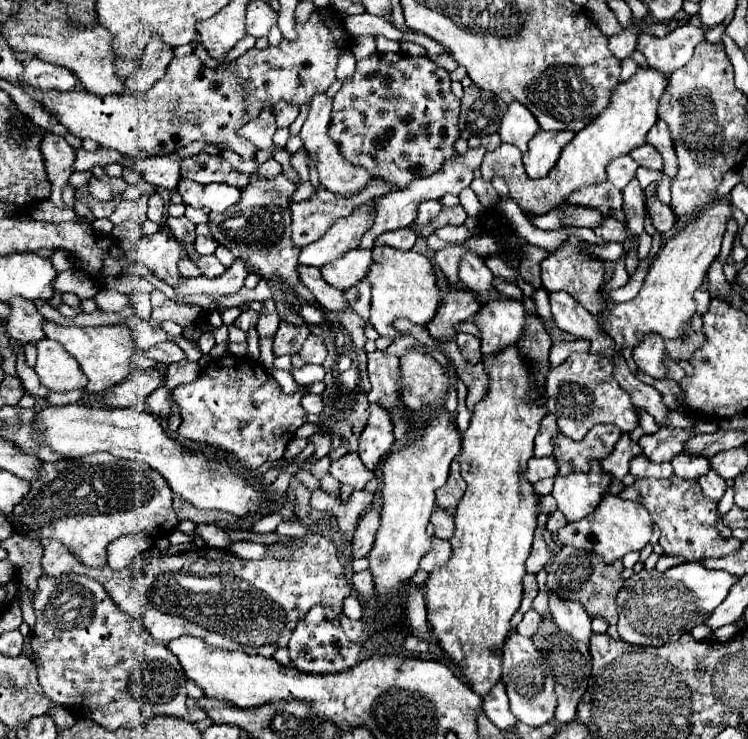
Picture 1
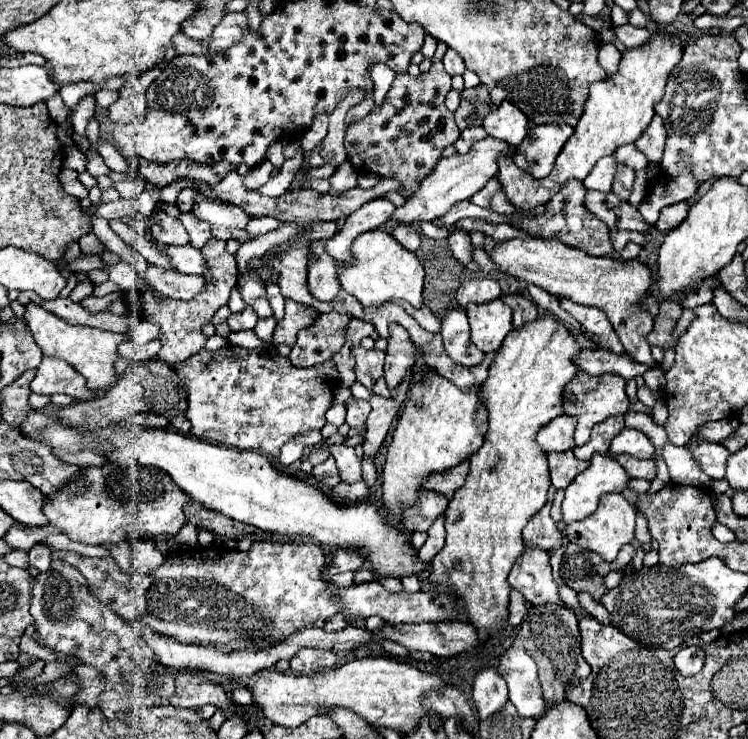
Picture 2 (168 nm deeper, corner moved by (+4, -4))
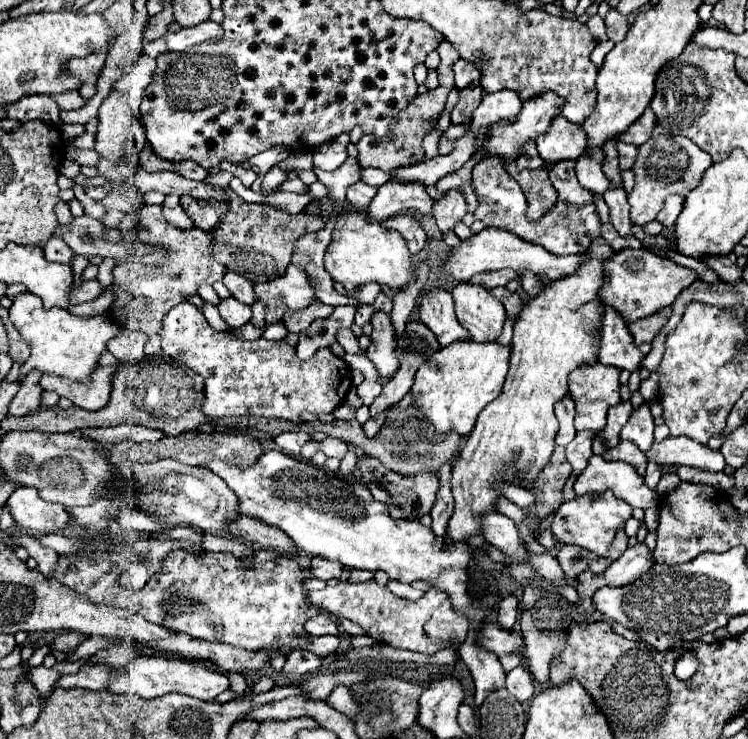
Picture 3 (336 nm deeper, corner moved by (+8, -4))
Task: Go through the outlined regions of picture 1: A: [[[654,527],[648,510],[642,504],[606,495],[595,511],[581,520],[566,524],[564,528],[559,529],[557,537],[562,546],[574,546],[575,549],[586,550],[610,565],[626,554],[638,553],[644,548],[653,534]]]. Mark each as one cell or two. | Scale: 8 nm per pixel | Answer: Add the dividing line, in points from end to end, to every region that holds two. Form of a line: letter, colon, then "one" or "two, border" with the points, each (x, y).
A: one

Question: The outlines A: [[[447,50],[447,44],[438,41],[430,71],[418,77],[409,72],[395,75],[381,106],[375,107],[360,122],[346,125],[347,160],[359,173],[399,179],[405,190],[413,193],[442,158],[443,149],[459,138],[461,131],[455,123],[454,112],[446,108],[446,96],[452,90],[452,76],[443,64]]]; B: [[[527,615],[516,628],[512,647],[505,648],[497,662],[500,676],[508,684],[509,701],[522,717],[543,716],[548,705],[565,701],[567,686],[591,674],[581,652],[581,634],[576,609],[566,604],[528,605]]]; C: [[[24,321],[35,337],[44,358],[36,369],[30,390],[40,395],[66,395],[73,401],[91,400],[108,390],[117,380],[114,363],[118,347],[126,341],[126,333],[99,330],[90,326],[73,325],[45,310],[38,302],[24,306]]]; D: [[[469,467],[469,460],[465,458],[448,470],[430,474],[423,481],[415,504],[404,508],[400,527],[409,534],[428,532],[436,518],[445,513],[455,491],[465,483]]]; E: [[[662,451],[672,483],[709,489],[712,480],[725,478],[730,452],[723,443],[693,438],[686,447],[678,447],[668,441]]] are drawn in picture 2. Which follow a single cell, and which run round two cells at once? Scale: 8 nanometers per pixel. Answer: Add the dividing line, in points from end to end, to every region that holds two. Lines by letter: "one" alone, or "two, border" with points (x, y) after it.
A: one
B: two, border (512, 646), (521, 648), (535, 662), (541, 694), (548, 704)
C: two, border (44, 357), (54, 356), (63, 359), (84, 379), (84, 384), (89, 389), (98, 393)
D: two, border (422, 487), (438, 491), (450, 498)
E: two, border (686, 447), (695, 464), (712, 479)

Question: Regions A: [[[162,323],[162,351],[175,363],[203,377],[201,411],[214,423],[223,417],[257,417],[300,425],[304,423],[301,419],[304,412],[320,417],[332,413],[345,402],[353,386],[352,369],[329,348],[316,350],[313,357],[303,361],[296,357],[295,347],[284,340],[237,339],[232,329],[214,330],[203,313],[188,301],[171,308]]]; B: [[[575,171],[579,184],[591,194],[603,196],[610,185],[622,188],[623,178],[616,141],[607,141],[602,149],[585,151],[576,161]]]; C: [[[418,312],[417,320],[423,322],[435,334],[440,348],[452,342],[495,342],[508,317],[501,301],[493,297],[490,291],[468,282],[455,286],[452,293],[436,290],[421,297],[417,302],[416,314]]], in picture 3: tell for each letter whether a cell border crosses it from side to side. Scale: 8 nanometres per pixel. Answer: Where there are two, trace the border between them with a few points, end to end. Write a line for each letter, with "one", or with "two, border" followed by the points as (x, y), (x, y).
A: one
B: two, border (602, 149), (602, 172), (610, 184)
C: two, border (452, 293), (451, 297), (456, 319), (467, 330), (472, 340)

